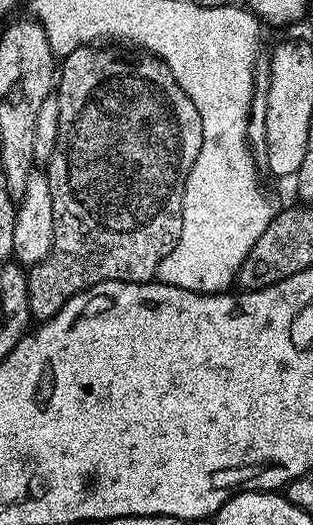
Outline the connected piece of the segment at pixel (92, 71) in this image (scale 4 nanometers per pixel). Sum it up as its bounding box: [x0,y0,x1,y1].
[26,47,202,322]

